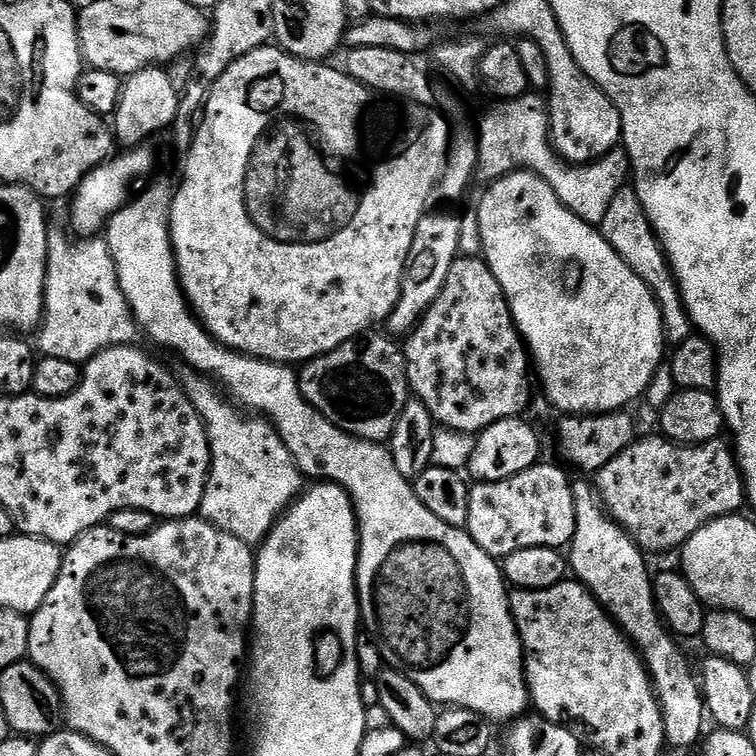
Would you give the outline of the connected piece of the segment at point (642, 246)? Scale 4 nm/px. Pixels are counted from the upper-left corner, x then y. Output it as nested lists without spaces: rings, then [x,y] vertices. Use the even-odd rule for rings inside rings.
[[[621,187],[610,198],[610,206],[606,206],[606,214],[598,226],[598,231],[614,246],[616,253],[646,282],[646,286],[654,294],[654,298],[660,307],[660,313],[664,319],[664,339],[669,345],[675,346],[682,343],[687,336],[693,335],[692,319],[684,311],[684,304],[680,301],[680,292],[676,286],[676,278],[672,274],[672,267],[668,264],[668,258],[664,254],[642,206],[638,202],[635,191],[631,187]]]

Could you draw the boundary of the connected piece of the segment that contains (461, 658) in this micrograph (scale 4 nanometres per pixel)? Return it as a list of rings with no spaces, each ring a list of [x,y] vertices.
[[[152,188],[149,192],[144,192],[136,201],[133,199],[116,211],[106,224],[106,243],[112,261],[118,274],[118,282],[122,294],[128,303],[128,309],[132,312],[136,320],[136,327],[141,333],[144,332],[156,344],[161,344],[164,348],[169,348],[172,352],[177,352],[186,363],[189,364],[193,373],[199,374],[213,382],[218,382],[219,387],[230,397],[231,403],[247,410],[252,414],[259,414],[267,418],[277,434],[282,438],[286,450],[294,458],[294,462],[299,466],[301,473],[305,477],[319,478],[321,481],[337,484],[342,491],[352,499],[352,511],[356,514],[356,526],[358,529],[358,547],[356,549],[356,596],[360,600],[360,618],[362,628],[365,633],[371,637],[381,652],[383,663],[389,668],[395,668],[397,672],[406,674],[410,682],[414,682],[426,694],[426,698],[431,700],[437,706],[451,706],[453,708],[465,708],[474,710],[485,720],[497,722],[496,720],[515,721],[517,718],[525,715],[529,711],[530,701],[528,698],[528,684],[524,681],[524,648],[520,644],[520,635],[516,633],[516,624],[512,621],[512,605],[510,603],[510,592],[506,587],[506,581],[501,565],[497,557],[486,554],[474,541],[470,539],[467,531],[454,526],[446,526],[414,494],[409,477],[398,474],[398,466],[394,466],[394,458],[391,451],[383,443],[375,440],[360,440],[357,436],[352,436],[348,432],[343,432],[334,422],[330,422],[306,398],[300,393],[300,382],[297,373],[286,364],[271,364],[269,360],[259,360],[256,356],[246,356],[242,352],[234,352],[231,348],[217,342],[209,332],[202,327],[199,320],[196,319],[193,311],[188,306],[188,300],[184,297],[184,291],[180,289],[180,279],[176,276],[175,257],[172,254],[171,237],[168,235],[168,205],[170,203],[169,193],[163,192],[160,188]]]

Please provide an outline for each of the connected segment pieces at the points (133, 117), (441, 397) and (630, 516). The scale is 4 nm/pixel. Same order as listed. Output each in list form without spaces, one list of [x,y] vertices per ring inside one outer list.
[[[149,66],[138,70],[133,76],[123,81],[120,93],[120,103],[114,113],[114,136],[117,141],[124,143],[125,149],[138,148],[149,143],[151,136],[159,132],[167,133],[176,121],[180,105],[181,89],[176,88],[172,76],[160,66]]]
[[[464,254],[454,260],[439,294],[425,309],[415,327],[407,333],[402,351],[411,395],[420,400],[422,406],[426,406],[441,429],[479,434],[499,420],[519,417],[523,413],[520,411],[528,404],[530,357],[526,345],[512,321],[502,286],[498,286],[483,259],[475,255]]]
[[[641,435],[639,438],[633,440],[630,446],[626,446],[616,458],[610,458],[604,466],[594,473],[594,492],[604,511],[632,537],[632,541],[636,543],[641,550],[648,554],[651,554],[651,552],[668,552],[671,548],[673,548],[673,550],[679,549],[703,524],[708,524],[711,520],[719,518],[719,516],[730,516],[739,513],[746,504],[744,475],[740,473],[740,466],[736,462],[736,453],[730,447],[727,439],[717,438],[705,444],[677,444],[676,441],[667,439],[663,435],[655,435],[656,436]]]

